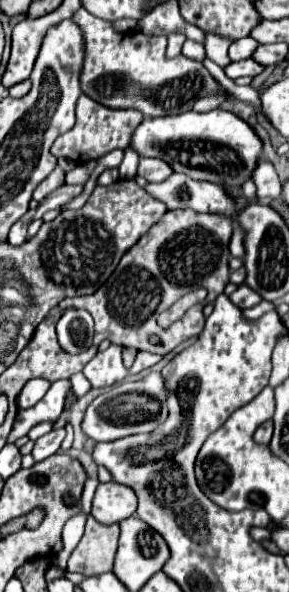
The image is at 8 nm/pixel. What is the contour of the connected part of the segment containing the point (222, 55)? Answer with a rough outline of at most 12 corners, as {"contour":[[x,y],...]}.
{"contour":[[206,33],[206,51],[220,67],[232,63],[228,57],[230,41]]}

